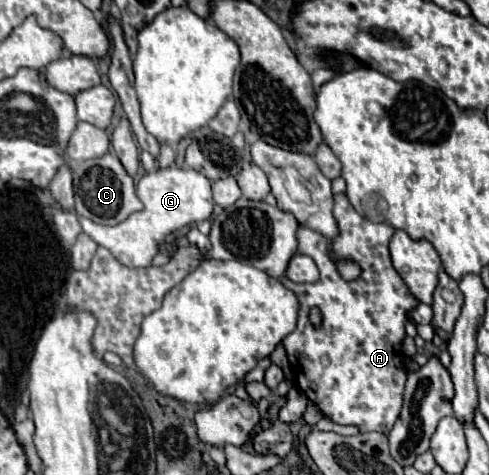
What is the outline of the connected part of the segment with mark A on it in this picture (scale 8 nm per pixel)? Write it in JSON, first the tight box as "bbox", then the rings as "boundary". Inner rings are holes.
{"bbox":[282,193,418,435],"boundary":[[[344,193],[334,195],[334,217],[340,225],[340,235],[332,243],[314,229],[298,227],[298,253],[314,259],[320,269],[320,279],[316,283],[284,281],[296,293],[300,311],[296,329],[282,343],[298,389],[316,403],[324,417],[338,425],[354,425],[360,433],[376,431],[388,435],[404,399],[404,325],[418,301],[408,293],[390,263],[388,241],[394,229],[386,223],[370,223],[358,215]],[[328,249],[336,257],[354,259],[362,267],[360,279],[344,281]],[[314,305],[322,311],[320,327],[308,321],[308,311]]]}

